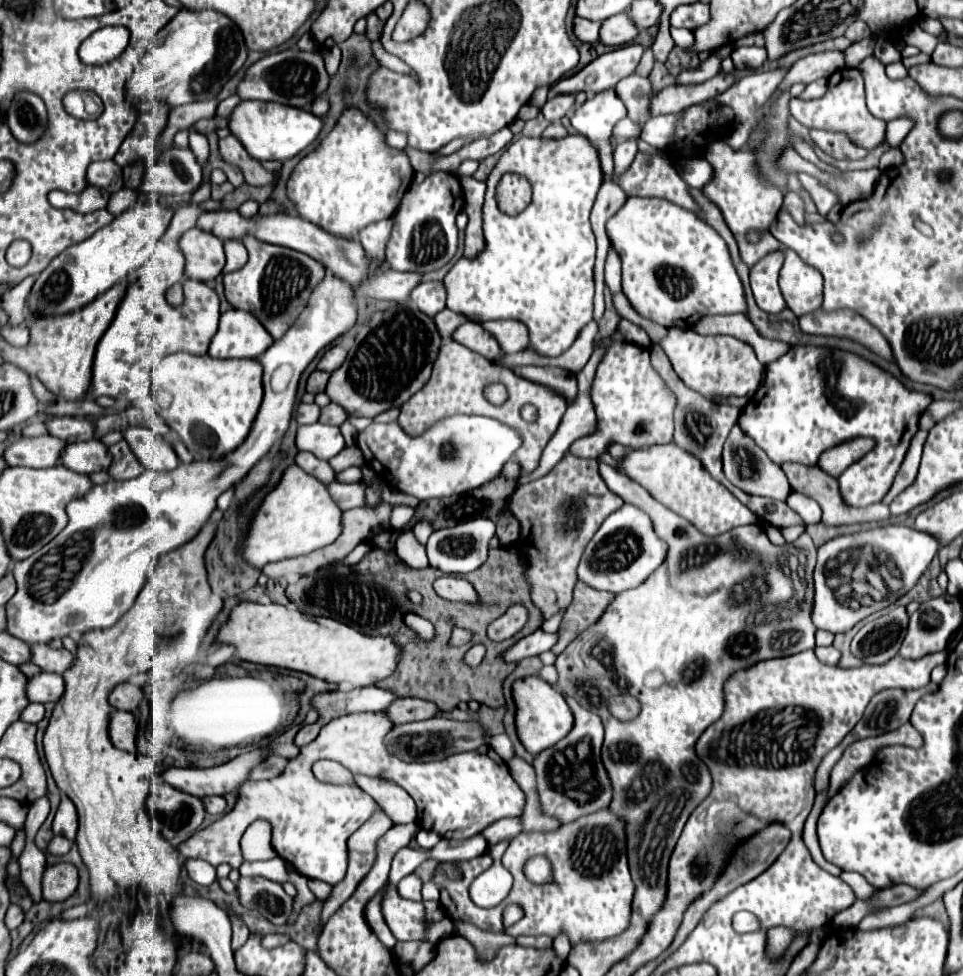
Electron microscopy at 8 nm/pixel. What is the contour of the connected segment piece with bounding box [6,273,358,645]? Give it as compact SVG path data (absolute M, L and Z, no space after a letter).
M326 273L326 277L318 283L318 287L312 291L310 301L306 309L300 313L296 323L286 331L286 335L270 345L260 355L260 363L264 367L264 401L260 405L260 411L252 423L250 435L238 449L228 453L220 459L204 459L204 461L192 461L192 463L180 463L172 471L144 471L140 477L128 479L128 481L108 481L104 485L94 485L84 497L74 499L68 507L68 525L40 551L32 553L28 559L16 561L14 567L14 579L16 579L16 593L6 603L8 613L8 633L26 641L28 645L34 643L50 643L54 637L66 637L74 633L86 633L90 629L104 629L110 627L126 613L138 593L144 587L146 571L154 555L166 555L180 545L188 543L210 519L210 513L216 509L216 499L220 493L236 485L246 477L246 473L264 457L270 453L270 449L278 447L292 417L292 407L296 399L296 387L302 371L308 367L308 363L316 357L320 349L324 349L328 343L332 343L336 337L346 333L356 323L356 295L354 289L342 281L340 277L334 277L332 273Z

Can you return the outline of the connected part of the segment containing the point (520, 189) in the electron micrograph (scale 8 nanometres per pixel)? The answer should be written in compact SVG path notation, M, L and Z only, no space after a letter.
M506 173L496 185L496 201L499 209L508 215L518 215L530 203L530 183L514 173Z

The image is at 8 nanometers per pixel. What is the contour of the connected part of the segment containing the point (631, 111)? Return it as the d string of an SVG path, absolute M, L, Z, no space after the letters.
M636 73L630 77L624 77L616 85L616 93L624 101L628 109L628 117L642 127L650 119L650 99L654 95L650 79L640 77Z

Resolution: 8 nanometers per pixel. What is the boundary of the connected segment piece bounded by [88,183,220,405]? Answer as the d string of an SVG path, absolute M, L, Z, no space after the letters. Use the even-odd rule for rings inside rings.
M206 183L192 195L188 205L176 209L150 261L144 263L136 273L128 275L130 287L126 289L126 295L118 307L112 325L102 335L96 347L88 399L98 399L106 395L116 399L118 405L132 405L138 399L146 399L150 395L150 369L162 357L178 351L192 355L204 355L208 351L208 345L214 333L218 331L220 301L218 295L208 285L184 275L184 257L178 245L180 237L196 225L196 219L204 211L202 203L206 203L208 199L210 199L210 185ZM176 283L182 283L184 287L182 307L172 307L164 299L166 291Z

